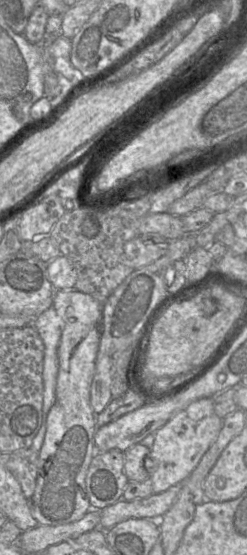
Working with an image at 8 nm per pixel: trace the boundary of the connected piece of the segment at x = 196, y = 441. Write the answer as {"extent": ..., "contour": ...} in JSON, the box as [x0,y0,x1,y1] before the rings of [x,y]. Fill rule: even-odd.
{"extent":[149,398,223,494],"contour":[[[202,398],[175,414],[154,433],[149,467],[154,494],[162,493],[178,483],[184,483],[215,442],[221,430],[222,421],[223,419],[215,413],[213,399]]]}

